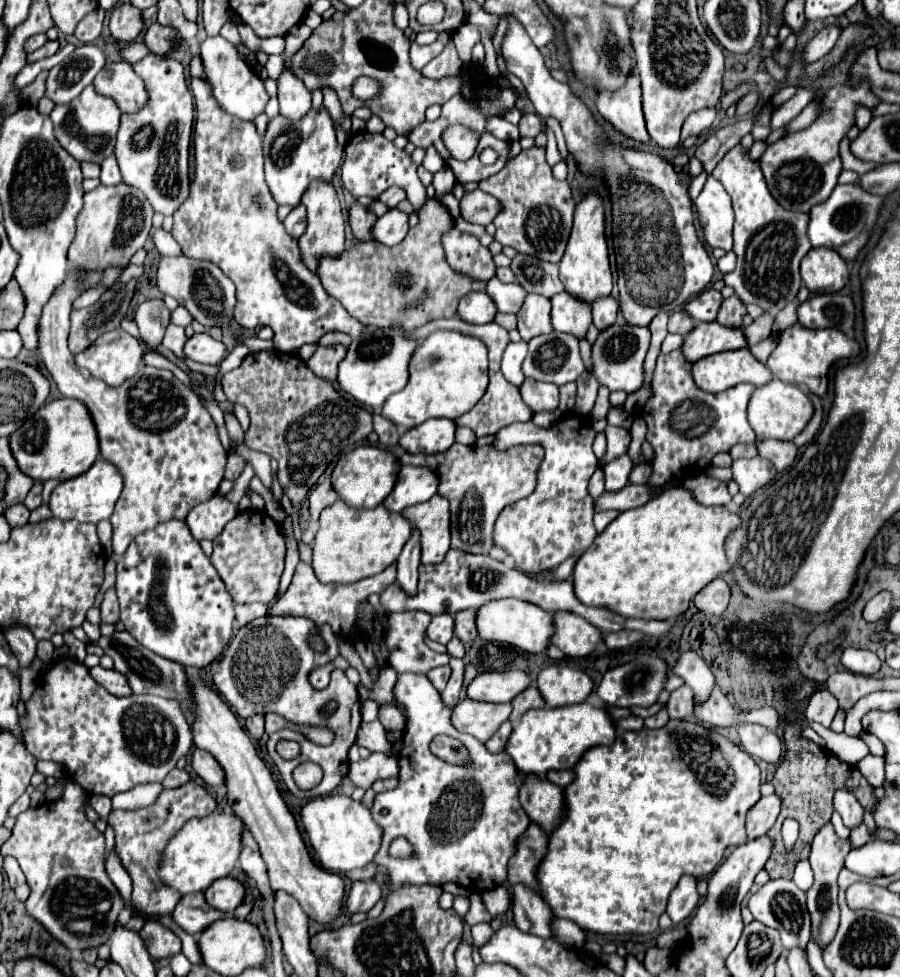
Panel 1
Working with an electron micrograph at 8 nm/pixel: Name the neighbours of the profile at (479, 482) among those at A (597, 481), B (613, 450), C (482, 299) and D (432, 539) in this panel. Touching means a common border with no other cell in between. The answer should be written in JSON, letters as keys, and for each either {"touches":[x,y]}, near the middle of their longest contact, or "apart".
{"A":"apart","B":"apart","C":"apart","D":{"touches":[449,516]}}

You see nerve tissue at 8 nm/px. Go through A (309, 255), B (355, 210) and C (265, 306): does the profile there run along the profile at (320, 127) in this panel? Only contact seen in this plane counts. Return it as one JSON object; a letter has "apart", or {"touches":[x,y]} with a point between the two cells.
{"A":{"touches":[311,183]},"B":"apart","C":{"touches":[264,174]}}

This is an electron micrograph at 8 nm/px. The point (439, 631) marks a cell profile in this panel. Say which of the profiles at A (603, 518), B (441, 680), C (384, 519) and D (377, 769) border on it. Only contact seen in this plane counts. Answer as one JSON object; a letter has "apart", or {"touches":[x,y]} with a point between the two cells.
{"A":"apart","B":"apart","C":"apart","D":"apart"}

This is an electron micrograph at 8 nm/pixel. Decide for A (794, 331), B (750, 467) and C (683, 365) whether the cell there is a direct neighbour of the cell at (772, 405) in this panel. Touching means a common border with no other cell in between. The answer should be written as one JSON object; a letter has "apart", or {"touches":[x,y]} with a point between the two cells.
{"A":{"touches":[795,384]},"B":"apart","C":{"touches":[747,416]}}

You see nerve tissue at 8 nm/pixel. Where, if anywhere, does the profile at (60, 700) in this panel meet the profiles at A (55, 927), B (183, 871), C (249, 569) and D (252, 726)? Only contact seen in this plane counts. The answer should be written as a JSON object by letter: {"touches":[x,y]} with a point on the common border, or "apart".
{"A":{"touches":[79,784]},"B":"apart","C":"apart","D":"apart"}

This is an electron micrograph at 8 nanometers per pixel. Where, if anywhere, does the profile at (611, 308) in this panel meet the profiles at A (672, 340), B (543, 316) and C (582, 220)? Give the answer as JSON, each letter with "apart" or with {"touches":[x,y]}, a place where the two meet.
{"A":"apart","B":"apart","C":{"touches":[600,297]}}

